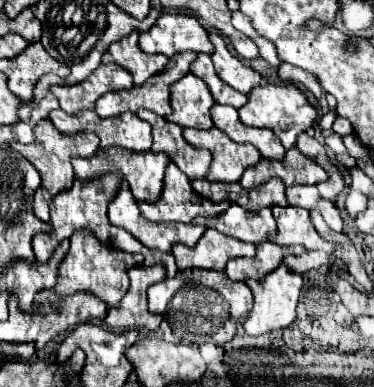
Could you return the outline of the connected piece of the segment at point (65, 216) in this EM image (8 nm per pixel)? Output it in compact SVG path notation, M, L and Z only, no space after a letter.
M110 172L110 174L102 174L102 176L96 176L96 178L90 178L90 180L74 180L74 186L62 194L58 194L58 198L52 198L50 202L50 226L52 230L50 232L38 232L34 238L32 238L32 248L34 248L34 254L36 254L36 260L40 262L46 262L50 258L50 254L54 252L54 248L70 238L76 230L82 230L82 228L88 228L96 234L96 238L110 246L110 248L120 248L120 250L126 250L126 252L132 252L132 254L144 254L144 256L150 256L150 250L146 250L146 246L142 246L142 242L138 242L130 232L122 230L122 228L114 228L114 224L110 224L108 220L108 204L110 200L116 195L116 188L122 180L122 174L118 172Z

